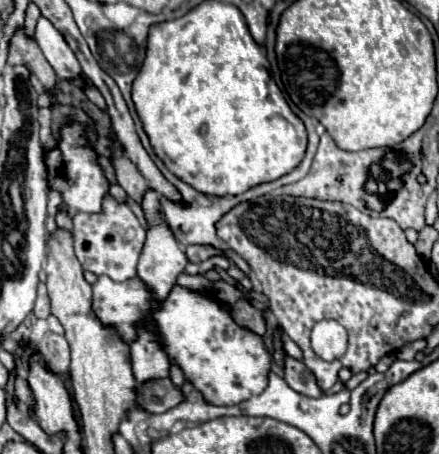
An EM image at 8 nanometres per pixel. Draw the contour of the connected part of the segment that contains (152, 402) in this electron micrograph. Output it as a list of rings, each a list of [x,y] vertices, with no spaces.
[[[170,377],[144,381],[138,391],[138,397],[136,397],[136,405],[140,409],[144,407],[144,411],[148,411],[148,413],[164,413],[182,401],[184,401],[184,395],[170,381]]]

